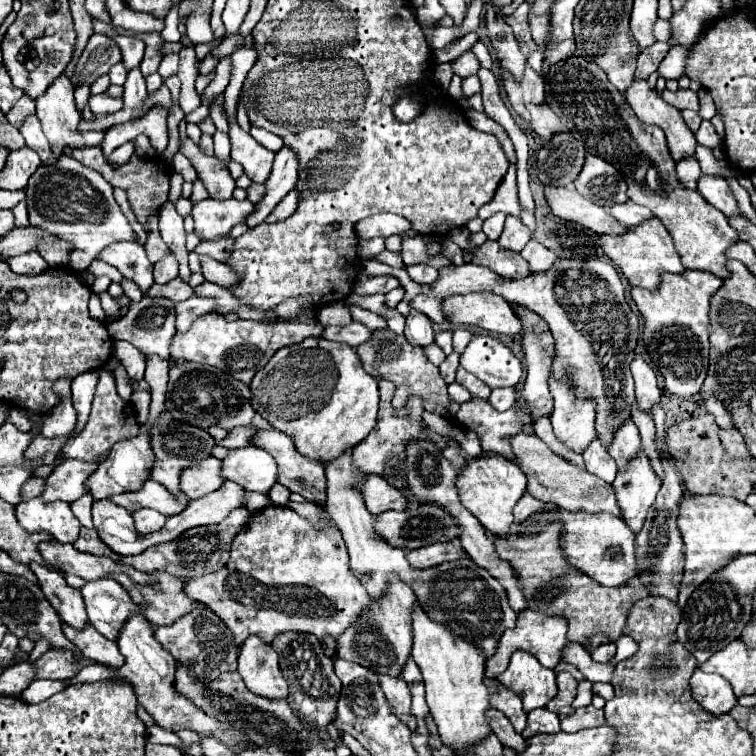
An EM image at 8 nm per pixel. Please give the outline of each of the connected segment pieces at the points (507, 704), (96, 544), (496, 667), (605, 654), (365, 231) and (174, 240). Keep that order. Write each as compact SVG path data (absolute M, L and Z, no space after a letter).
M497 684L497 688L495 688L495 706L493 708L501 710L511 720L515 732L519 732L519 734L523 732L523 728L527 724L527 714L523 712L521 700L515 692L509 692L503 684Z
M81 528L81 532L79 532L79 538L77 538L77 542L73 544L79 552L89 552L89 554L95 554L95 556L109 556L109 558L113 558L113 560L119 560L119 556L109 548L109 546L105 546L101 540L99 540L99 536L97 536L97 532L91 528L91 530L87 530L87 528Z
M523 610L517 616L517 626L513 630L503 632L499 638L499 646L491 658L487 658L487 678L497 678L501 672L507 670L509 658L515 650L525 650L529 654L535 654L545 668L555 668L557 662L561 660L561 650L567 644L567 620L563 616L547 616L543 612L531 612Z
M601 644L595 652L591 652L591 656L595 662L609 662L615 656L615 644Z
M377 214L377 216L369 216L365 220L361 220L357 226L357 236L361 240L369 240L375 236L391 236L391 234L403 234L407 230L411 230L411 224L405 218L399 218L395 214Z
M171 202L163 204L159 210L159 234L163 242L169 246L169 250L175 254L179 262L179 278L189 282L191 270L187 266L187 248L185 248L185 230L183 230L183 218L177 214L175 206Z

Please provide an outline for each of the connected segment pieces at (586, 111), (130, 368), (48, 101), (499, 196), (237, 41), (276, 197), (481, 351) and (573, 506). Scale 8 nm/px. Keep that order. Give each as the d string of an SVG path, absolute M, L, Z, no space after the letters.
M571 56L565 60L565 72L549 72L545 78L545 102L557 112L573 136L583 140L589 154L603 156L627 180L629 200L647 206L673 236L681 264L691 270L707 270L727 278L725 250L735 244L737 232L729 226L723 212L707 204L695 190L687 190L675 176L675 162L669 154L665 134L657 126L643 124L621 92L609 84L605 72L585 58Z
M115 342L115 356L125 366L131 380L139 382L145 374L145 356L129 342Z
M63 74L57 76L57 80L53 80L51 88L47 88L47 92L43 96L39 96L37 100L37 118L41 120L43 132L51 144L51 152L53 158L45 164L55 164L55 160L61 156L61 150L65 146L69 148L81 148L81 146L99 146L103 142L103 132L79 132L79 120L81 120L81 112L75 108L75 100L73 100L73 84L71 80Z
M511 164L503 182L499 184L499 188L495 192L495 198L479 210L481 220L487 220L489 216L493 216L497 212L521 218L521 208L519 208L519 200L517 200L516 172L516 164Z
M240 34L226 37L222 43L215 47L213 52L219 58L219 61L225 58L227 55L231 55L238 47L246 46L244 37Z
M283 148L281 152L275 154L275 164L271 168L271 176L265 180L265 196L261 198L259 204L255 204L255 212L247 216L247 226L253 228L261 224L271 210L293 190L299 170L297 170L297 154L291 148Z
M473 336L461 354L461 366L483 380L489 388L515 386L523 372L519 358L491 336Z
M519 432L519 434L511 436L511 446L513 446L515 460L517 460L519 468L523 470L523 474L529 480L527 482L527 492L533 498L543 500L543 502L553 502L559 508L565 508L569 512L585 510L585 512L591 512L591 514L609 512L609 514L621 516L621 510L617 506L615 492L613 492L611 484L605 484L603 480L599 480L597 476L589 474L587 470L581 470L579 466L573 466L567 460L559 458L535 434L523 434L523 432Z

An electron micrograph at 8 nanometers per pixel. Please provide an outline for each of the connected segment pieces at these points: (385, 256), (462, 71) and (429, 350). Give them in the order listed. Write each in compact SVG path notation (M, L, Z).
M383 250L381 254L377 254L375 260L383 262L383 264L387 264L387 266L393 266L393 268L401 268L401 266L403 266L401 254L395 254L395 252L389 252L389 250Z
M469 50L469 52L461 54L455 62L451 62L451 66L453 66L453 72L455 72L457 76L467 78L467 76L471 76L471 74L477 74L477 70L479 70L479 60L477 60L475 54Z
M429 344L429 346L425 348L425 354L427 354L429 362L433 362L435 366L439 366L439 364L445 360L445 352L443 352L439 346L435 346L435 344Z

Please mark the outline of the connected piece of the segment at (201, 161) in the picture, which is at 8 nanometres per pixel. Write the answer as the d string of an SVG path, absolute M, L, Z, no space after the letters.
M185 120L179 124L180 148L179 151L193 164L197 176L205 182L205 188L213 200L227 200L233 194L235 180L231 178L229 170L215 156L205 156L197 144L186 134Z

